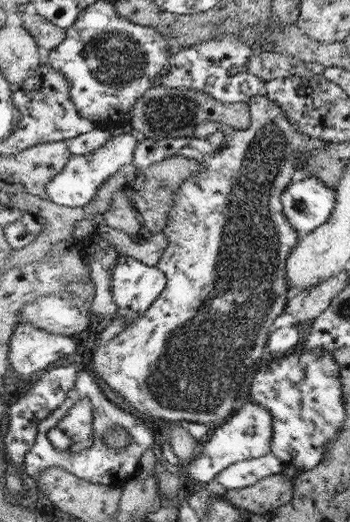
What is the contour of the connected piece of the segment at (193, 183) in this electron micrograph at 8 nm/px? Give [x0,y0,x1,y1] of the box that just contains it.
[93,94,331,428]

